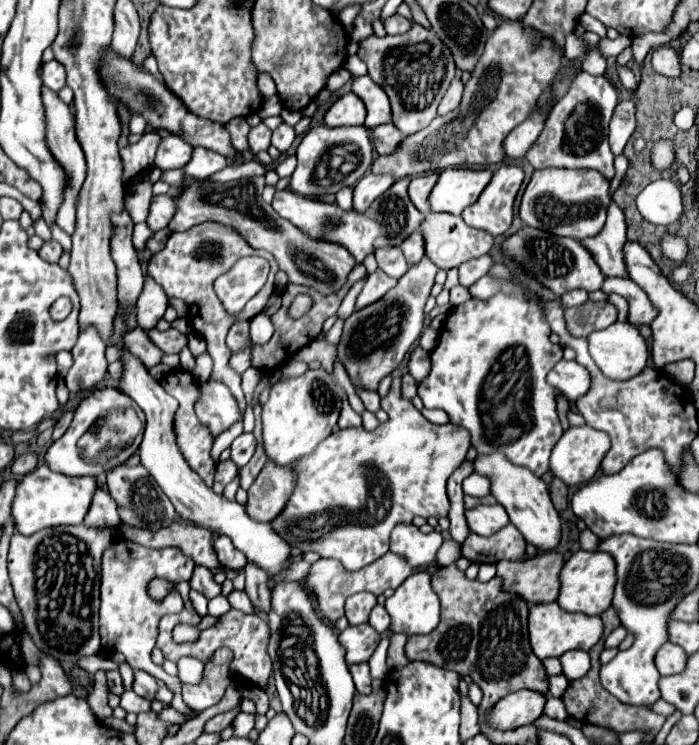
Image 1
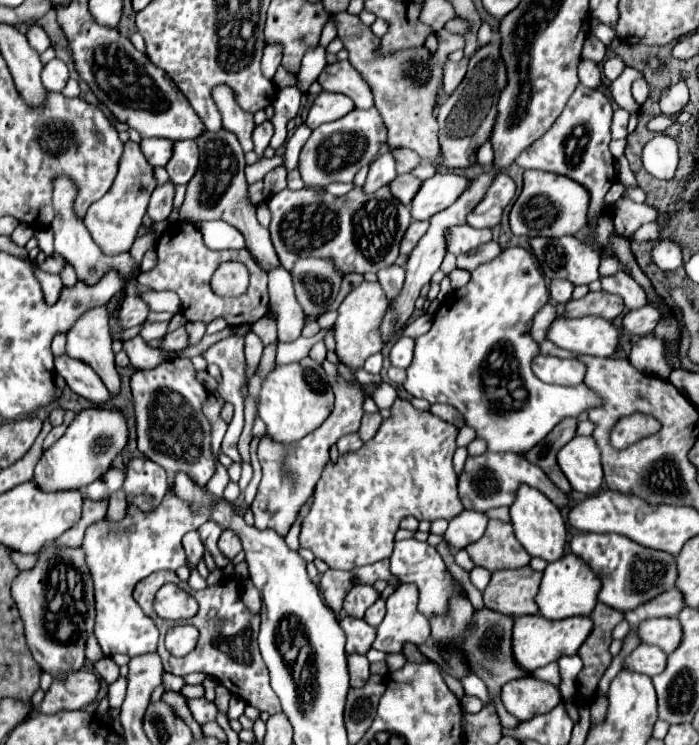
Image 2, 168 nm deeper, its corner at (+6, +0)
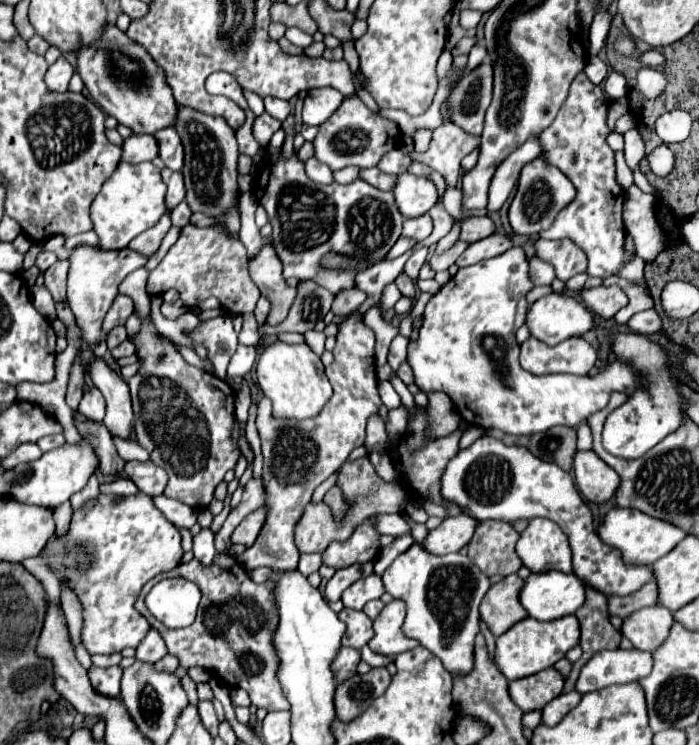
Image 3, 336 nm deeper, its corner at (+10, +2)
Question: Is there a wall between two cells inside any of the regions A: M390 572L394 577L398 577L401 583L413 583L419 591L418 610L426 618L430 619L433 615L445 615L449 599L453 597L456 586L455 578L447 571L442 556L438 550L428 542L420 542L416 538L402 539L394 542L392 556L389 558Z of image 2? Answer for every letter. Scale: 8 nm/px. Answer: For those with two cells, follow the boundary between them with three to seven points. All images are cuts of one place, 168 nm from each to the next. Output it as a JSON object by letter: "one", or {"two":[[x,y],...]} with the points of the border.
{"A":"one"}

